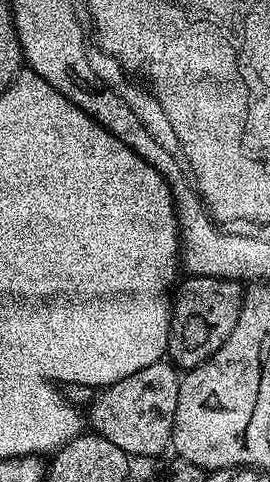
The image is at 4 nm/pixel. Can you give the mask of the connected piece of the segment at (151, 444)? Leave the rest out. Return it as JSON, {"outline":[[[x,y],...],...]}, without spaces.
{"outline":[[[168,360],[155,364],[147,364],[147,368],[139,368],[139,372],[131,372],[123,380],[104,387],[101,394],[87,410],[87,422],[92,433],[111,440],[111,444],[123,448],[123,452],[138,458],[160,459],[161,453],[170,449],[173,441],[173,425],[175,424],[175,408],[179,404],[179,388],[182,375],[176,366]]]}

